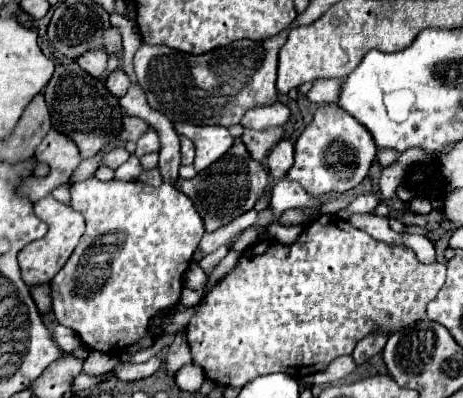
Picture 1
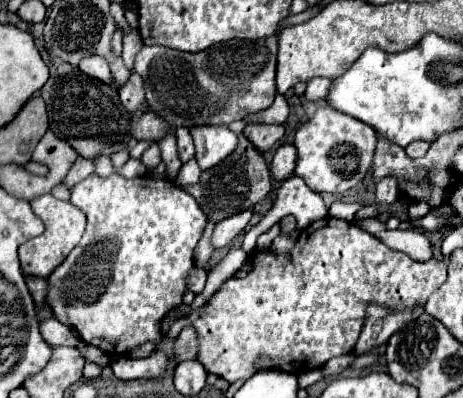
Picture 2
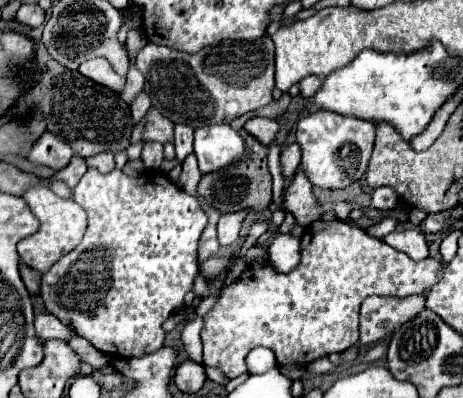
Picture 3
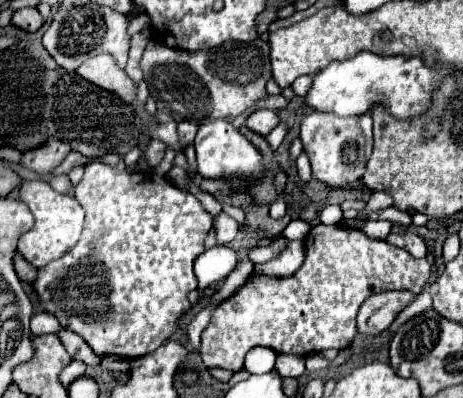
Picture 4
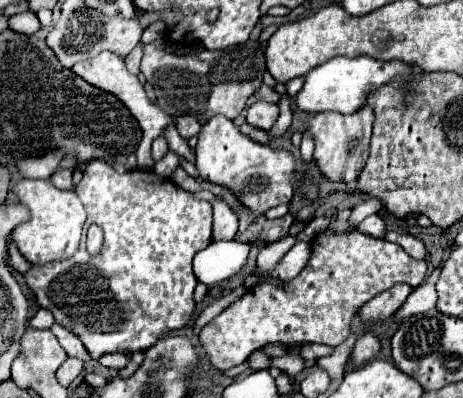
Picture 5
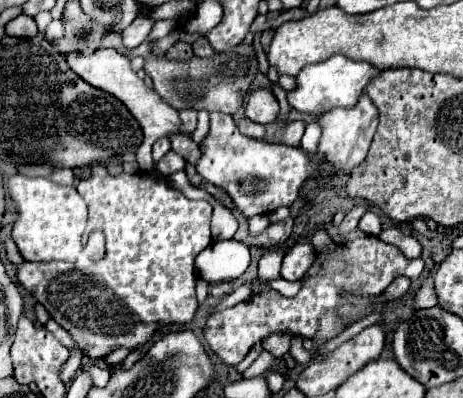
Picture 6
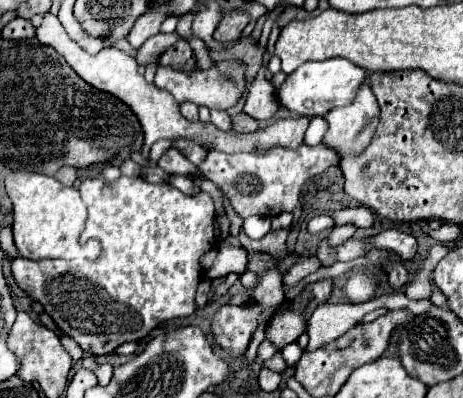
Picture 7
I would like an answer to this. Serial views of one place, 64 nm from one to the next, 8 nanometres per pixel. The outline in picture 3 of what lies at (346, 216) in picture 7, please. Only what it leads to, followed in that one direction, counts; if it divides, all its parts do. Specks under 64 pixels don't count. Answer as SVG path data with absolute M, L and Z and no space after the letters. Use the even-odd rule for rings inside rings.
M386 218L386 220L382 220L382 222L378 222L378 224L372 224L370 228L366 228L366 232L370 234L370 236L374 236L374 238L384 238L384 236L388 236L394 228L396 228L396 220L392 220L392 218Z

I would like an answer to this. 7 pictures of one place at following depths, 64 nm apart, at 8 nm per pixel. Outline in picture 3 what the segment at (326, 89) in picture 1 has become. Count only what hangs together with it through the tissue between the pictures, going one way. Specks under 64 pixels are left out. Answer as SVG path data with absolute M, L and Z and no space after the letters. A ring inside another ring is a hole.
M306 76L306 78L302 78L302 80L298 82L298 86L300 86L300 94L302 94L304 98L310 98L310 96L318 90L320 78L318 78L318 76Z

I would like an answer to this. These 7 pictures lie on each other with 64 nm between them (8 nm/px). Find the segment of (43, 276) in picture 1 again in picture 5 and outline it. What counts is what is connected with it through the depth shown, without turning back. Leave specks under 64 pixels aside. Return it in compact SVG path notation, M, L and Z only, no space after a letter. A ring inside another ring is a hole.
M20 178L14 182L14 194L20 204L30 212L30 220L18 224L12 232L12 240L20 254L30 264L46 264L54 260L72 258L78 252L82 228L86 222L86 212L82 200L74 190L60 190L50 180L28 180Z

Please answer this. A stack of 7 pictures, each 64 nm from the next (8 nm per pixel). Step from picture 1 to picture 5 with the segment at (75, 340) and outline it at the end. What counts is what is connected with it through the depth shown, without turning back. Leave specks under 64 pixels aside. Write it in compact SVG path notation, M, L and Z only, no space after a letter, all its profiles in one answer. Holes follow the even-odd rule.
M40 308L40 310L36 312L36 316L30 320L30 324L36 326L36 328L50 328L50 326L54 324L54 316L52 316L48 310Z

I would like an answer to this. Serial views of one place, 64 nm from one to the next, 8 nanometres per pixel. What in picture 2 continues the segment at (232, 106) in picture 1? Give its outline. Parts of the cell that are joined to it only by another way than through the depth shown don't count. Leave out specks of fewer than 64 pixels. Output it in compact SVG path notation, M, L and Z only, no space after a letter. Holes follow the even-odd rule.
M276 36L260 40L228 40L196 54L164 46L142 46L134 60L134 72L144 78L150 110L164 116L172 128L230 124L248 114L266 110L274 102L276 50Z

